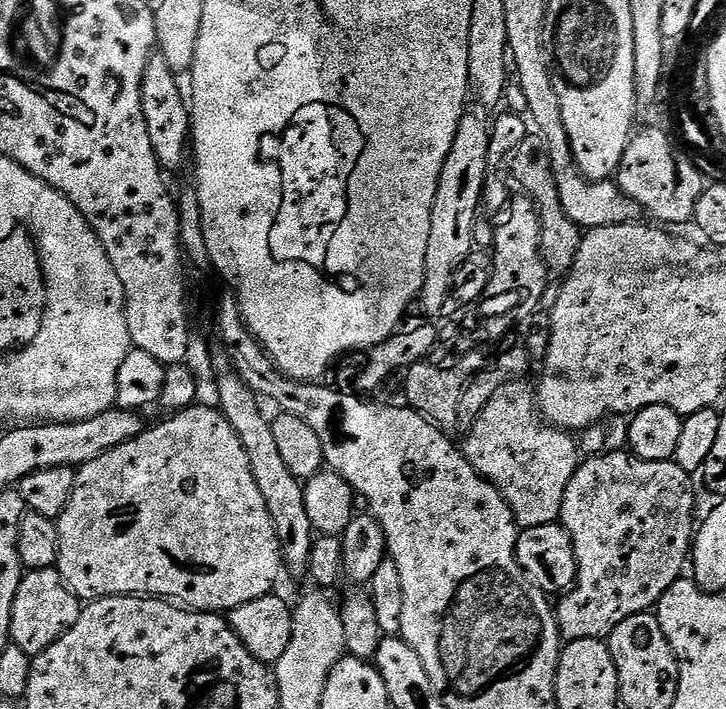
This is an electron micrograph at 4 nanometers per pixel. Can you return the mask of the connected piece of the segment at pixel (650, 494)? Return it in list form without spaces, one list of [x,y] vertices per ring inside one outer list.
[[[631,451],[607,452],[604,456],[589,456],[577,468],[574,478],[570,478],[570,486],[566,486],[566,494],[562,498],[562,510],[560,511],[559,523],[570,534],[574,554],[576,555],[576,582],[559,597],[555,605],[556,624],[560,627],[561,637],[565,641],[569,640],[604,640],[612,635],[612,632],[619,624],[626,622],[634,614],[655,609],[656,603],[674,586],[676,580],[681,579],[683,570],[690,560],[692,550],[692,537],[694,535],[694,521],[696,516],[696,496],[692,493],[692,488],[688,485],[690,474],[682,470],[682,466],[676,464],[675,459],[670,460],[640,460],[632,455]]]

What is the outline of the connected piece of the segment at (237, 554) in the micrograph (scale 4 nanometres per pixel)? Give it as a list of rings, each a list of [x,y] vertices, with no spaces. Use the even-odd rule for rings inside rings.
[[[191,406],[183,408],[180,411],[173,411],[168,416],[169,420],[164,420],[161,424],[145,427],[144,433],[138,438],[134,438],[130,442],[126,442],[122,446],[118,446],[114,450],[110,450],[106,454],[102,454],[98,458],[94,458],[90,462],[80,465],[76,481],[74,482],[74,494],[70,494],[70,502],[66,506],[66,510],[62,510],[59,520],[56,521],[58,526],[58,558],[56,559],[56,568],[62,574],[62,578],[68,584],[68,589],[80,597],[81,601],[91,602],[100,600],[104,596],[147,596],[149,598],[167,598],[172,602],[179,602],[183,607],[198,612],[214,612],[217,614],[231,613],[232,609],[242,606],[246,602],[254,602],[258,598],[269,595],[273,591],[272,588],[279,578],[280,572],[282,576],[282,557],[280,554],[280,543],[278,542],[278,534],[274,530],[274,522],[270,522],[270,510],[266,510],[266,502],[262,498],[262,490],[258,490],[258,482],[254,482],[254,470],[250,470],[250,458],[246,458],[246,449],[243,448],[242,442],[238,438],[238,434],[234,434],[234,426],[230,426],[230,422],[224,415],[220,413],[219,407],[198,408],[199,406]]]

